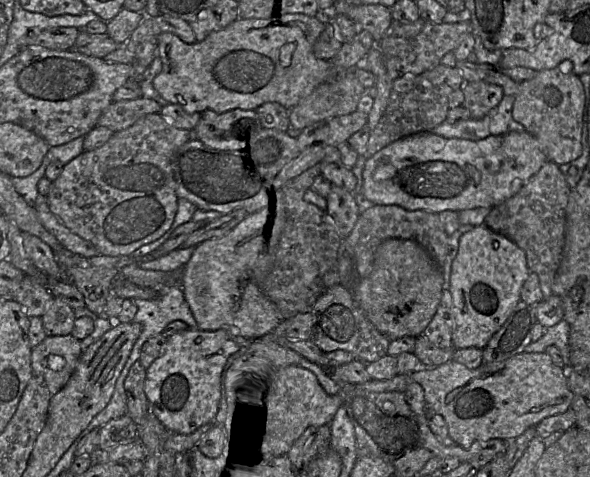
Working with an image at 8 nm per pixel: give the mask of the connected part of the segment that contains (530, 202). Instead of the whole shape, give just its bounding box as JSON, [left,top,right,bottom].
[485,161,570,299]

